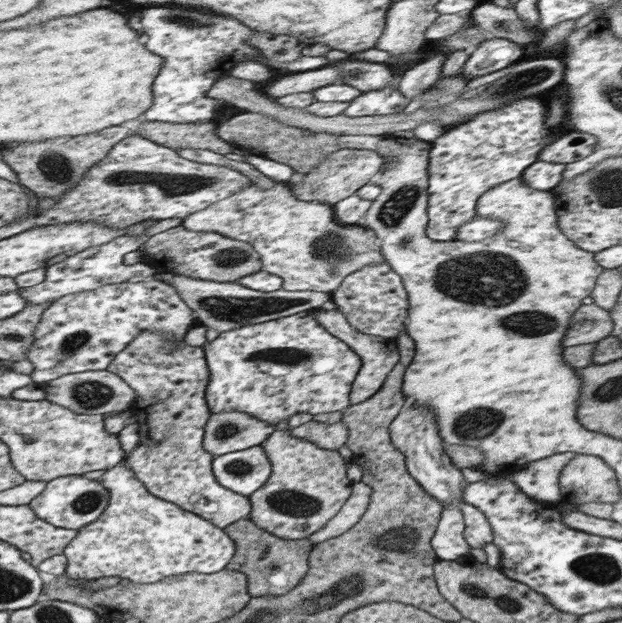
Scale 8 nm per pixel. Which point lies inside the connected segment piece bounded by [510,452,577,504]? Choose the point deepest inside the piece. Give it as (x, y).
(540, 479)

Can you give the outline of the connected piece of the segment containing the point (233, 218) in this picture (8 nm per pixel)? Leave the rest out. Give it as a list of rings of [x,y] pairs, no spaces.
[[[250,182],[248,188],[242,188],[229,198],[218,200],[183,219],[182,226],[194,232],[218,232],[222,236],[250,243],[256,252],[260,253],[263,270],[283,277],[283,288],[291,292],[310,290],[332,294],[352,272],[368,265],[378,265],[385,260],[382,245],[372,229],[358,224],[341,224],[335,216],[334,206],[318,201],[300,200],[295,196],[290,184],[284,182],[276,182],[276,186],[270,190],[260,190],[257,184]]]

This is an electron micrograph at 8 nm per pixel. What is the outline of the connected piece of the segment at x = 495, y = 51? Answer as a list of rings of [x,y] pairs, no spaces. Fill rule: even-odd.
[[[490,37],[490,40],[484,40],[468,57],[461,74],[470,79],[492,74],[521,60],[524,51],[524,47],[506,38]]]

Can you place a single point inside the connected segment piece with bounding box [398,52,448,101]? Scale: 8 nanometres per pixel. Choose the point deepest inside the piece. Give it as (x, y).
(423, 77)

